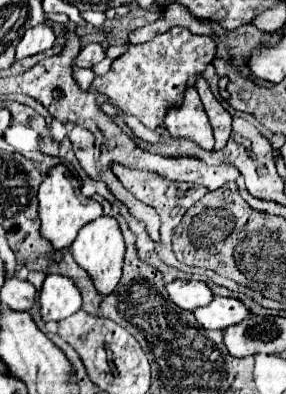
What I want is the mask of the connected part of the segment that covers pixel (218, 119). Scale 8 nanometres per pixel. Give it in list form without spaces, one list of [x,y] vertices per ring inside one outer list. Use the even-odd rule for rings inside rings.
[[[202,77],[196,79],[196,85],[194,85],[194,87],[198,89],[198,95],[200,95],[200,99],[202,99],[204,111],[206,111],[206,115],[208,115],[208,119],[210,119],[212,129],[214,129],[214,137],[216,137],[216,147],[214,147],[214,149],[218,151],[218,149],[222,149],[222,147],[226,145],[226,141],[228,141],[228,137],[230,137],[232,117],[230,117],[228,111],[222,109],[222,105],[216,101],[216,97],[212,95],[208,83],[206,83]]]

